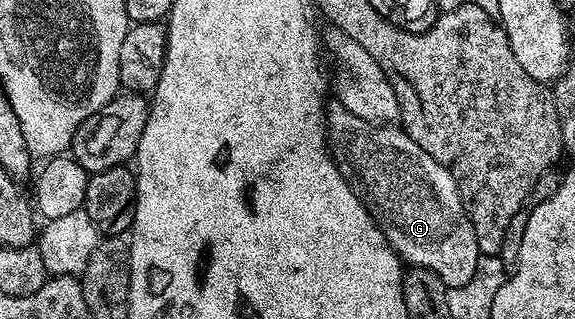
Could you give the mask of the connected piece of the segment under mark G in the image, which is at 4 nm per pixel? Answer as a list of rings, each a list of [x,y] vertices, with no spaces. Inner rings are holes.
[[[338,101],[327,111],[327,142],[339,173],[406,264],[427,268],[438,275],[448,288],[465,286],[471,281],[475,276],[476,261],[482,253],[452,171],[435,161],[435,157],[431,157],[431,153],[420,147],[400,126],[363,121],[362,117],[355,116]]]

